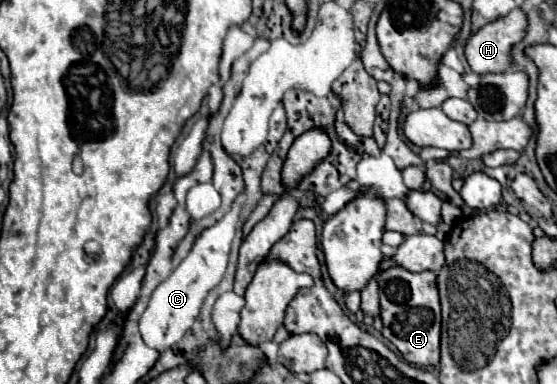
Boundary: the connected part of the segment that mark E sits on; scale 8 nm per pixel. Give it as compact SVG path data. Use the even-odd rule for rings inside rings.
M393 266L389 270L381 270L377 276L379 296L381 296L381 334L401 352L401 356L421 368L439 366L441 350L441 306L439 306L439 290L435 272L409 272L405 268Z

